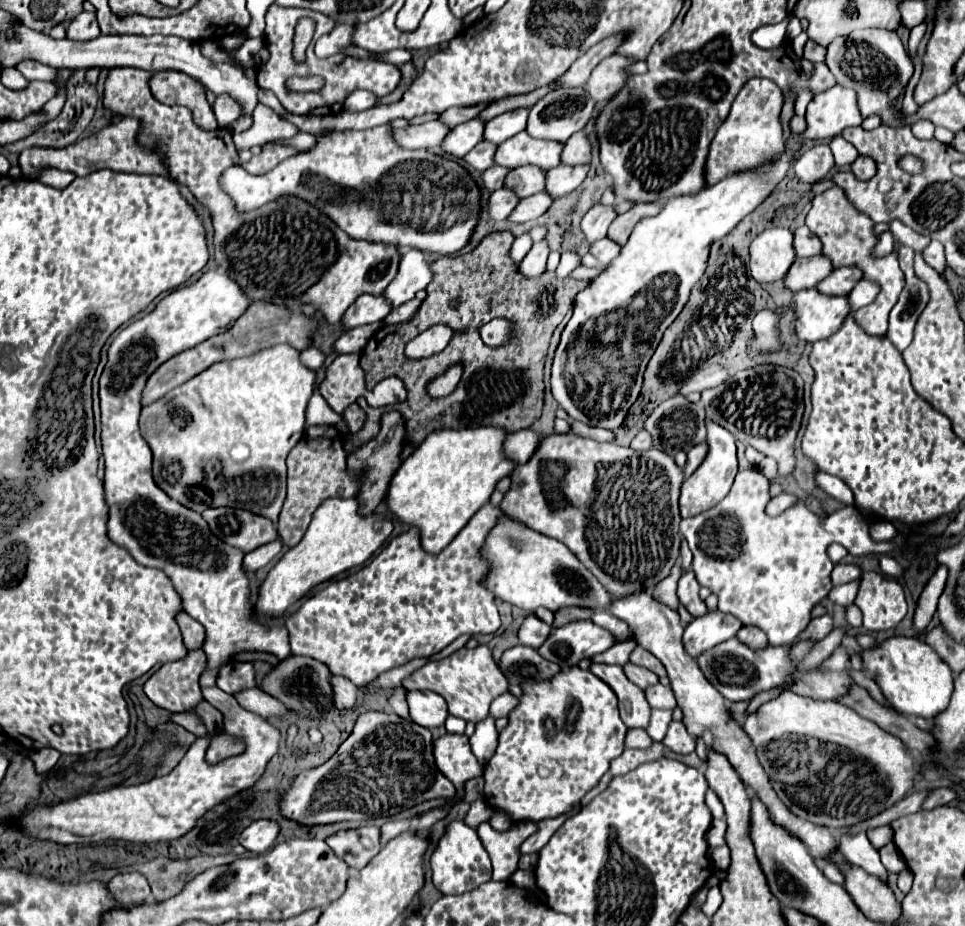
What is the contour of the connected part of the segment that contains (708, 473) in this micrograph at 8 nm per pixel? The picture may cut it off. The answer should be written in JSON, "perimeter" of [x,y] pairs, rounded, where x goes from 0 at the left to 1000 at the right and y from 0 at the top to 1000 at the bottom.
{"perimeter":[[[733,454],[733,492],[726,499],[726,503],[712,516],[708,518],[706,525],[706,538],[704,538],[704,549],[706,549],[706,557],[720,557],[726,555],[728,551],[735,551],[737,546],[741,546],[743,542],[747,542],[747,538],[751,538],[751,533],[755,531],[760,516],[764,512],[764,490],[762,490],[762,473],[760,469],[755,469],[755,464],[751,464],[745,458],[739,458],[739,454]]]}

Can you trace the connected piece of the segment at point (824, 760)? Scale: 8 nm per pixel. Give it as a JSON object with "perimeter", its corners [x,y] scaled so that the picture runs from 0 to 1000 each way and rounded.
{"perimeter":[[[813,745],[799,758],[789,760],[782,771],[776,771],[770,778],[770,788],[778,797],[784,819],[809,866],[822,879],[847,892],[884,892],[919,875],[927,866],[936,864],[940,853],[946,849],[946,838],[950,836],[946,821],[938,814],[936,801],[930,795],[913,788],[907,780],[869,758],[830,754],[830,749]]]}

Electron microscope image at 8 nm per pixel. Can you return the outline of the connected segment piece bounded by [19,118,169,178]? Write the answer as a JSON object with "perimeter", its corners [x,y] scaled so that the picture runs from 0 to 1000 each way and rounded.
{"perimeter":[[[125,127],[123,132],[113,134],[111,138],[103,140],[101,145],[92,145],[92,147],[80,151],[76,158],[67,158],[67,162],[47,162],[47,158],[32,158],[32,160],[22,164],[20,179],[22,179],[24,188],[30,190],[30,192],[36,192],[40,188],[40,184],[49,181],[49,179],[55,179],[55,181],[61,181],[61,184],[74,184],[80,190],[90,190],[98,184],[113,181],[113,184],[119,184],[119,186],[165,188],[165,190],[175,192],[167,171],[163,171],[163,166],[159,162],[148,160],[140,153],[142,138],[144,138],[144,132],[140,127]]]}

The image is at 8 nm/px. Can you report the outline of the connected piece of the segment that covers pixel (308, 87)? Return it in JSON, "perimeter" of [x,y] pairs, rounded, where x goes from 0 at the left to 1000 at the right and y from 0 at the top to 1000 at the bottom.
{"perimeter":[[[331,82],[320,84],[302,84],[296,90],[297,95],[305,99],[326,98],[335,93],[335,86]]]}

